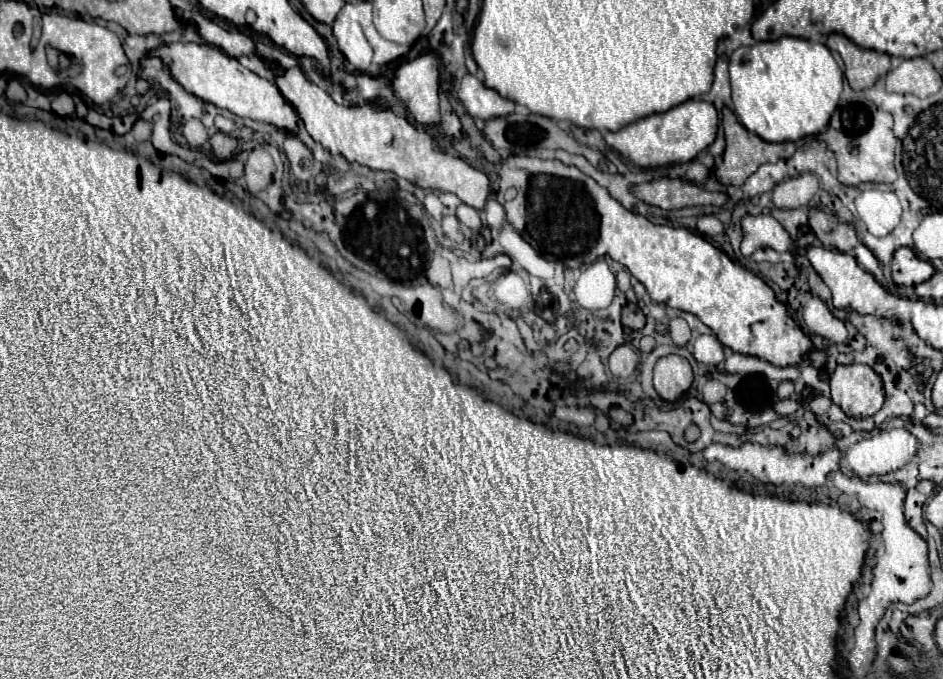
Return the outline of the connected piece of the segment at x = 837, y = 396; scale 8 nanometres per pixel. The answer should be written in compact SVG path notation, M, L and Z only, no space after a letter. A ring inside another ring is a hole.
M839 365L832 375L822 369L820 379L829 380L831 400L839 405L847 415L867 417L881 409L885 401L885 391L881 387L881 377L873 373L867 365ZM873 375L873 389L871 389Z

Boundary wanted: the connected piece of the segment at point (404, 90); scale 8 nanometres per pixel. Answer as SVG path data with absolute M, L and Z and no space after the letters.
M423 53L413 61L405 61L397 67L393 73L393 79L389 81L389 89L395 93L395 97L409 109L413 119L419 125L441 125L441 111L439 111L439 61L433 53Z

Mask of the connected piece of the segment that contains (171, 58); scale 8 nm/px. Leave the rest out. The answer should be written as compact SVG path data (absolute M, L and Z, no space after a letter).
M163 43L159 49L145 51L145 57L157 57L169 69L171 79L179 83L183 89L201 97L207 103L213 103L219 109L231 111L243 119L255 119L263 123L271 123L277 129L287 133L297 131L297 115L293 107L279 93L275 83L261 79L253 71L245 69L237 59L229 57L225 51L207 45L207 43Z

